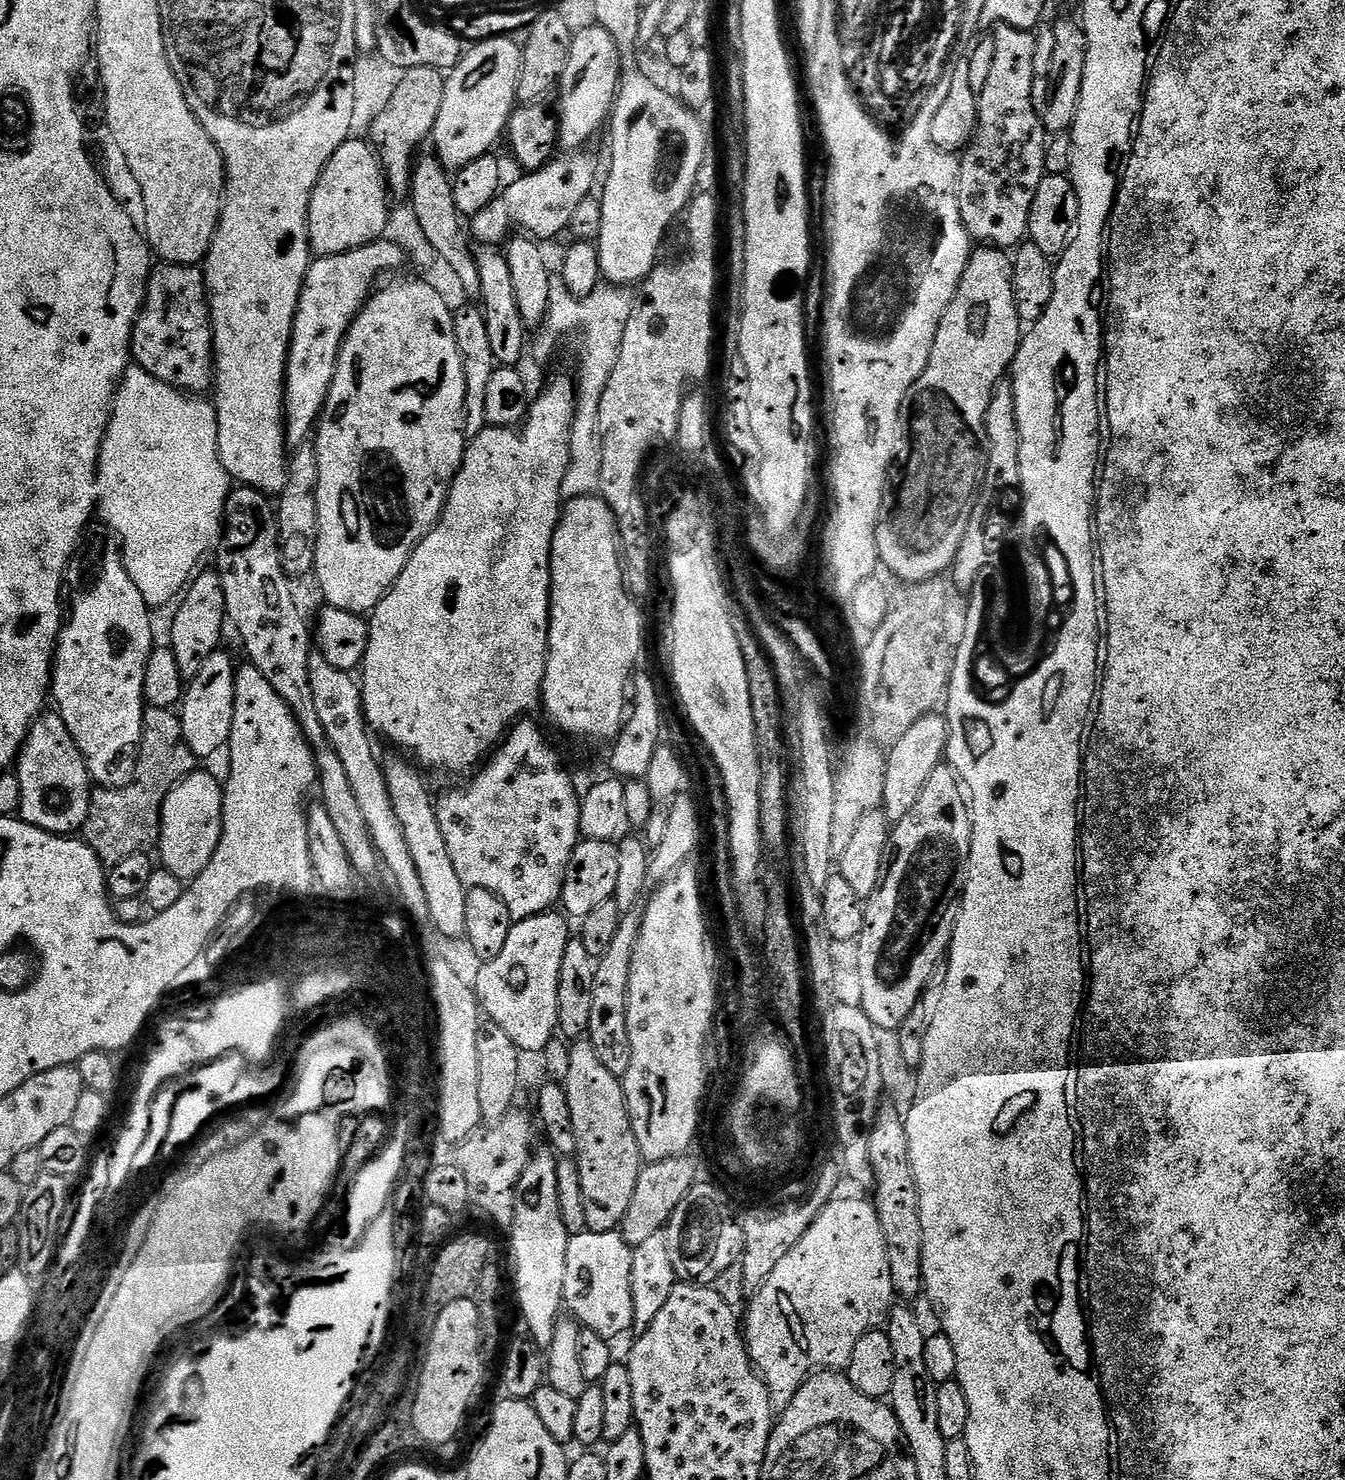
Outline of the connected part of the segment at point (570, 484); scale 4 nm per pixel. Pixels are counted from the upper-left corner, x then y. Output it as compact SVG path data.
M558 276L553 277L550 288L550 306L547 307L547 314L545 316L545 329L548 328L547 333L554 338L575 338L574 342L576 344L576 352L578 354L578 366L580 368L578 374L576 373L576 385L577 385L577 399L575 408L575 418L572 420L571 426L571 442L569 444L570 448L570 460L568 462L566 474L562 480L562 486L560 487L560 494L563 499L569 500L574 497L593 495L599 491L599 486L601 482L601 470L602 470L602 446L601 446L601 427L598 426L598 414L600 413L601 398L602 394L605 393L606 383L609 381L610 374L613 373L614 366L617 365L618 354L621 352L622 336L625 334L626 323L630 320L630 310L633 309L633 302L635 300L633 291L626 286L621 285L611 285L607 282L602 282L598 287L590 292L585 298L579 298L570 294L569 288Z

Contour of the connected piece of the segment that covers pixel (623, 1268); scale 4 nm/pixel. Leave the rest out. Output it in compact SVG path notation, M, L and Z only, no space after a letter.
M582 1231L569 1235L566 1246L566 1278L562 1282L564 1287L564 1303L571 1319L580 1325L581 1329L594 1330L602 1339L615 1341L615 1336L623 1332L631 1333L634 1322L634 1294L630 1290L630 1266L632 1265L633 1245L627 1244L619 1231L590 1232Z

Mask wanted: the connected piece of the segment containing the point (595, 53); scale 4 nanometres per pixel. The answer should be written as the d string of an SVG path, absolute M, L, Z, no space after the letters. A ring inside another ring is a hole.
M599 26L584 28L575 33L570 46L570 58L566 58L566 70L562 74L558 85L560 92L560 112L558 111L558 140L565 149L580 150L584 144L600 127L609 123L612 114L612 105L616 102L616 93L620 86L622 61L620 51L614 42L612 33Z

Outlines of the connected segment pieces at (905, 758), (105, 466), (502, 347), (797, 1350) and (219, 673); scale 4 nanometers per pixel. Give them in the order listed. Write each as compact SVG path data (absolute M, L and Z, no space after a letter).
M931 712L918 719L887 751L882 809L889 823L900 821L910 812L927 778L930 778L930 774L941 765L945 757L948 747L948 721L943 713L938 713Z
M130 366L120 379L120 387L116 390L116 398L112 401L112 416L108 419L108 429L100 447L100 465L96 468L96 491L98 493L98 516L109 524L117 540L120 541L124 557L124 569L130 574L130 582L138 586L138 594L148 603L149 609L157 610L163 604L179 597L185 591L186 585L193 579L197 571L196 563L219 545L224 527L224 507L228 501L228 493L232 491L234 481L222 466L218 454L218 418L215 403L204 401L187 392L179 392L174 386L154 378L154 374L146 374L146 370Z
M480 244L474 255L480 279L478 304L486 318L490 350L494 350L497 365L516 366L526 355L526 326L522 322L522 314L518 314L518 302L514 298L514 286L510 282L510 262L507 255L495 244Z
M840 1199L828 1201L810 1230L802 1234L794 1250L790 1250L790 1254L774 1266L770 1278L762 1282L760 1289L751 1293L746 1308L748 1320L746 1316L742 1331L744 1342L748 1345L748 1356L764 1379L770 1402L776 1410L790 1406L794 1394L817 1370L847 1369L850 1354L854 1354L854 1346L858 1346L858 1338L873 1331L879 1325L876 1323L887 1317L894 1304L890 1270L886 1262L886 1238L878 1222L875 1203L871 1199Z
M217 650L202 662L201 669L187 685L178 708L178 715L186 742L197 758L212 756L228 743L234 722L236 669L237 665L232 664L231 658L224 653L224 650Z

